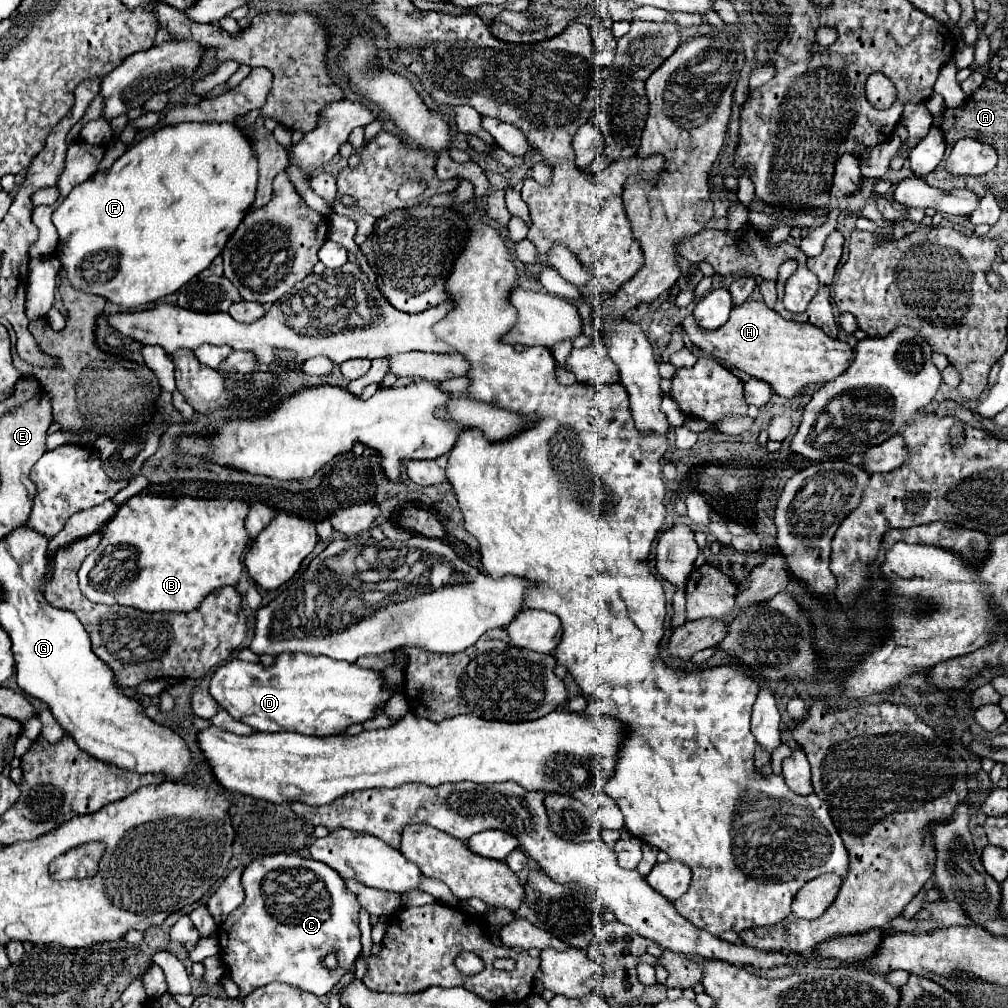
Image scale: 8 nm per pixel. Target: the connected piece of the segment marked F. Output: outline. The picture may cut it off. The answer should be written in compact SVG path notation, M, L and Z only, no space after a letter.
M178 123L170 127L160 127L156 133L148 133L138 143L128 147L128 151L114 161L114 165L108 171L94 173L90 179L80 183L70 195L56 207L52 215L52 223L58 231L58 259L62 263L62 269L66 271L66 277L70 285L76 291L86 291L90 295L102 295L104 299L124 307L124 309L136 309L146 303L154 303L166 295L176 293L182 285L186 285L192 277L196 277L200 271L204 271L216 255L222 253L226 241L232 237L236 227L240 225L242 217L246 215L246 209L254 201L256 193L256 181L258 181L258 161L254 157L254 151L246 139L246 135L232 123Z

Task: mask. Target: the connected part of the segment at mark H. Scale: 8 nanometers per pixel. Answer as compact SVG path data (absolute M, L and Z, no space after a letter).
M746 301L734 307L730 319L720 329L706 331L698 327L692 315L682 321L682 329L706 355L766 381L782 397L794 397L794 393L806 385L832 381L846 371L852 361L852 347L848 343L830 339L820 327L810 323L786 321L774 309L766 307L764 301Z

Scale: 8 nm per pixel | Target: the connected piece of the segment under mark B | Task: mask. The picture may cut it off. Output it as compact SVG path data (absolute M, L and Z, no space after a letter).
M134 495L132 499L128 499L124 505L118 507L116 515L106 523L106 527L102 529L102 543L98 545L98 549L94 553L90 553L84 563L82 563L82 593L88 597L88 599L96 599L98 597L98 603L104 603L104 605L128 605L128 607L136 607L140 611L148 611L148 613L154 613L154 611L176 611L176 613L182 613L182 611L194 611L202 599L206 595L210 595L212 591L216 589L222 589L222 587L236 587L238 581L240 581L240 573L242 573L242 551L246 547L246 541L248 541L248 533L244 529L244 519L248 515L248 503L246 501L240 501L240 499L192 499L192 497L152 497L152 495Z

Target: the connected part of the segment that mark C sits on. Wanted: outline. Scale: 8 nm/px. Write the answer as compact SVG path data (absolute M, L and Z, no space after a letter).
M276 853L248 863L242 873L242 889L246 893L244 903L222 923L220 929L226 935L218 935L220 957L226 965L228 977L240 989L240 999L274 981L324 997L348 971L352 971L354 961L362 951L358 929L360 905L334 869L314 859Z

